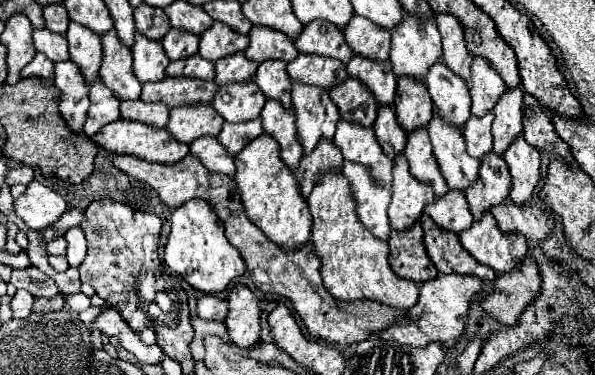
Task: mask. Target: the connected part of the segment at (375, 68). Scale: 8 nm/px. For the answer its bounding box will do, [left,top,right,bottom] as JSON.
[346,55,396,107]

